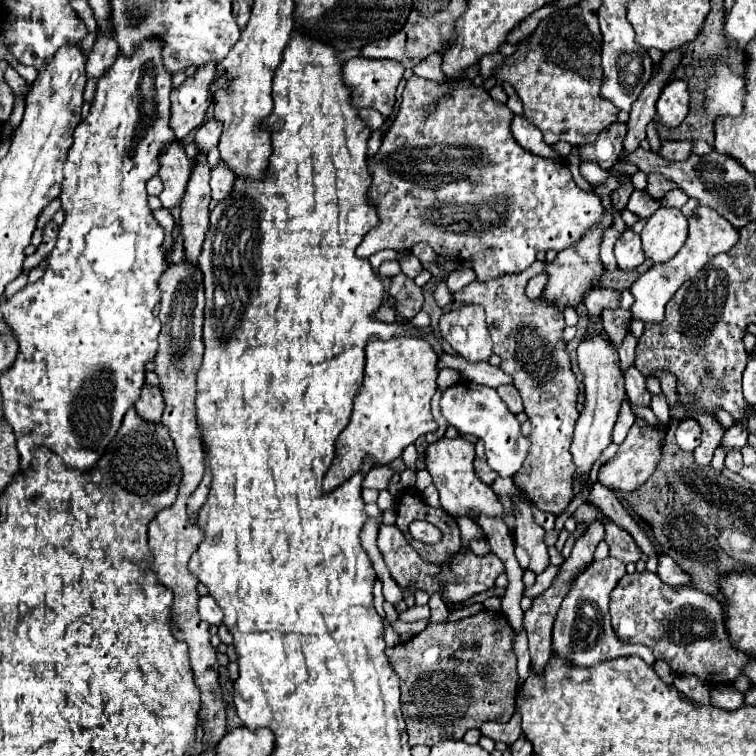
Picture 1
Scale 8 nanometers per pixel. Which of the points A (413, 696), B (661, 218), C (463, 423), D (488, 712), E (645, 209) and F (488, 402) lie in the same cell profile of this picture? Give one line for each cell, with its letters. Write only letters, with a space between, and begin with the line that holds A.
A D
B
C F
E

